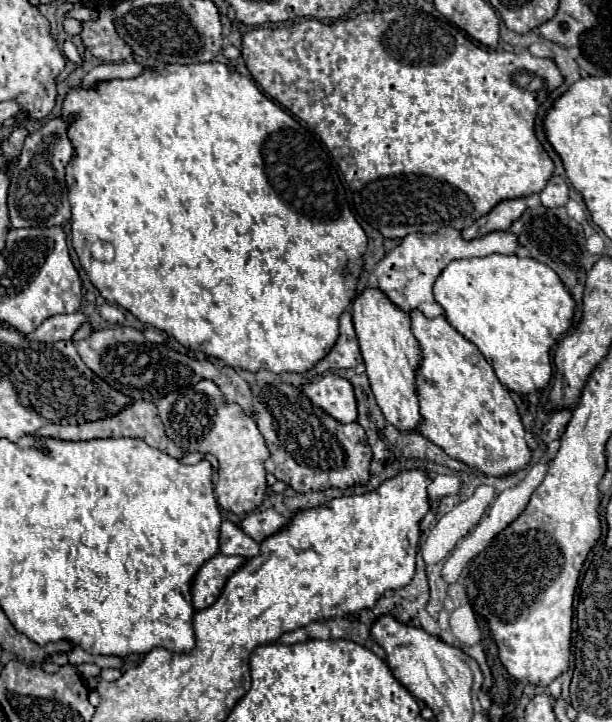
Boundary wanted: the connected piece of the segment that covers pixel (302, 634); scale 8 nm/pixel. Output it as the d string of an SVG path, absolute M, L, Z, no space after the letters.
M296 629L296 631L290 631L290 633L284 633L278 643L284 643L284 645L292 645L292 643L300 643L300 641L306 641L308 639L308 633L304 629Z

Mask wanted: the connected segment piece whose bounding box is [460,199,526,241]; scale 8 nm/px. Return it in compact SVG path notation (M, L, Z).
M524 199L502 201L486 217L480 217L478 221L474 221L474 225L462 229L460 235L462 235L462 239L472 241L472 239L484 237L484 235L494 233L494 231L506 231L510 227L510 223L522 215L524 209L526 209Z

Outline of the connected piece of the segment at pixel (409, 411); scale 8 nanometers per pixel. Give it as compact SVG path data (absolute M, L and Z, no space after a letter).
M364 287L352 299L352 319L360 341L366 375L386 421L404 431L416 429L422 419L414 385L414 373L420 363L420 349L416 337L410 331L410 315L394 305L380 289Z

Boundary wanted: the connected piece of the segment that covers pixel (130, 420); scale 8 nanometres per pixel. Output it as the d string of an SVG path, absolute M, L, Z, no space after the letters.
M130 401L120 413L112 415L112 417L104 417L104 419L98 419L98 421L88 421L84 425L46 425L42 427L40 431L36 431L36 435L42 435L42 437L56 437L56 439L66 439L66 441L88 441L88 439L104 439L104 437L140 437L144 439L150 447L156 447L172 457L184 457L184 449L180 449L166 433L164 433L164 425L160 421L160 415L158 415L158 409L154 403L148 403L148 401Z

